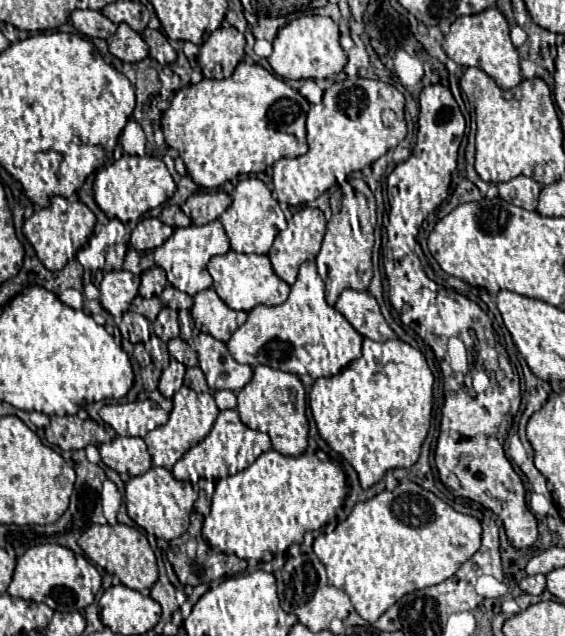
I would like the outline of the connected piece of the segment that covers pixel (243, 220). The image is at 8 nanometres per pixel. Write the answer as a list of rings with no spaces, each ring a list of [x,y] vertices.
[[[245,179],[233,191],[231,207],[221,215],[221,223],[231,241],[231,249],[237,253],[255,253],[267,255],[273,239],[279,231],[287,227],[287,220],[279,203],[273,199],[267,185],[259,179]]]

